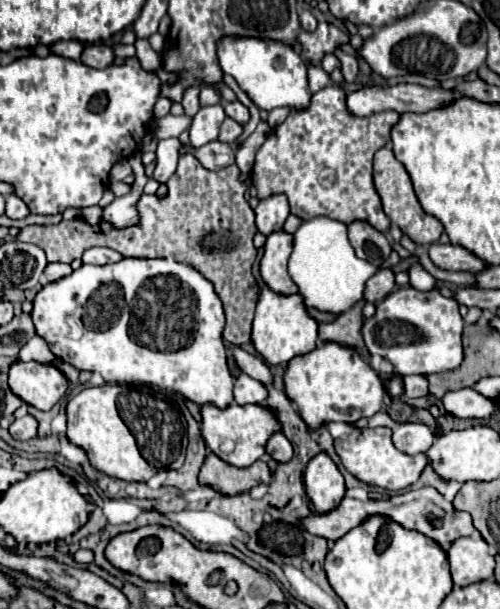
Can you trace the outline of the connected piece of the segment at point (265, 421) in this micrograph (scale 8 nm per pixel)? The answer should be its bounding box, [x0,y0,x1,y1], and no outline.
[201,403,277,469]

